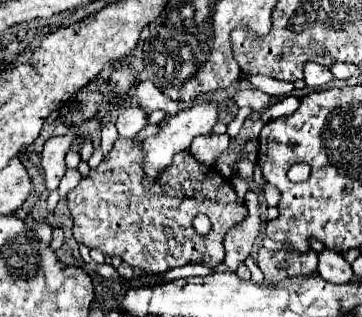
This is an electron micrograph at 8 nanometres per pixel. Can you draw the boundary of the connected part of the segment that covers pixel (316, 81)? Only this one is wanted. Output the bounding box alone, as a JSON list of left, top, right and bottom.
[304,62,334,88]

